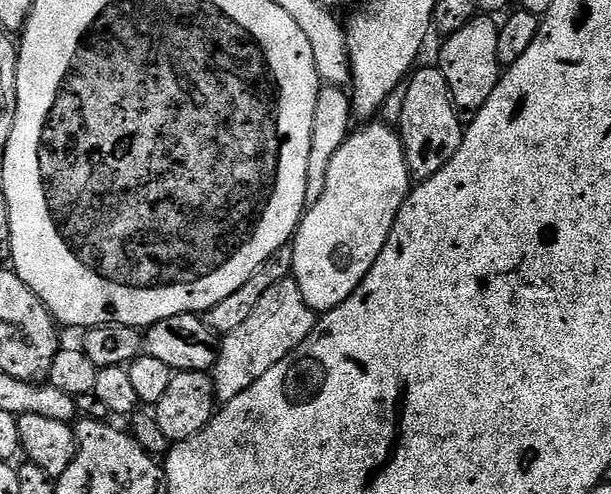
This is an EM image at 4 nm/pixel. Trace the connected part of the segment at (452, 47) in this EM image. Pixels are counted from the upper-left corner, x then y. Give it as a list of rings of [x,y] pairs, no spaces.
[[[476,17],[456,33],[445,36],[442,52],[436,60],[437,66],[444,73],[454,97],[454,106],[462,113],[479,111],[492,97],[500,78],[498,62],[499,24],[490,17]]]

